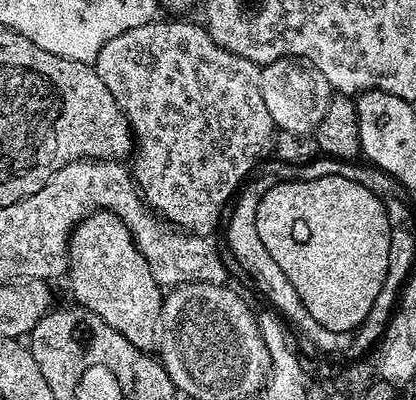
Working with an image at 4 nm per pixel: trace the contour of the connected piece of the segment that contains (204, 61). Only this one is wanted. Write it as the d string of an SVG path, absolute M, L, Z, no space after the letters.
M153 20L142 24L138 28L130 28L130 32L122 32L120 36L114 36L114 40L107 42L102 50L98 52L94 65L98 76L102 76L102 84L106 84L106 88L110 90L110 96L120 105L120 110L132 126L134 153L130 158L130 173L132 181L135 182L137 190L140 191L140 197L144 199L144 203L147 204L149 210L159 215L165 223L171 224L173 227L189 234L208 236L211 235L210 232L216 225L218 227L221 225L222 215L225 213L226 207L233 201L234 195L241 189L245 179L253 173L251 170L267 154L269 157L273 153L274 139L278 131L276 125L270 120L270 112L266 112L266 104L262 100L262 88L260 87L261 67L219 46L208 35L207 29L203 25L195 26L192 22L160 21Z

